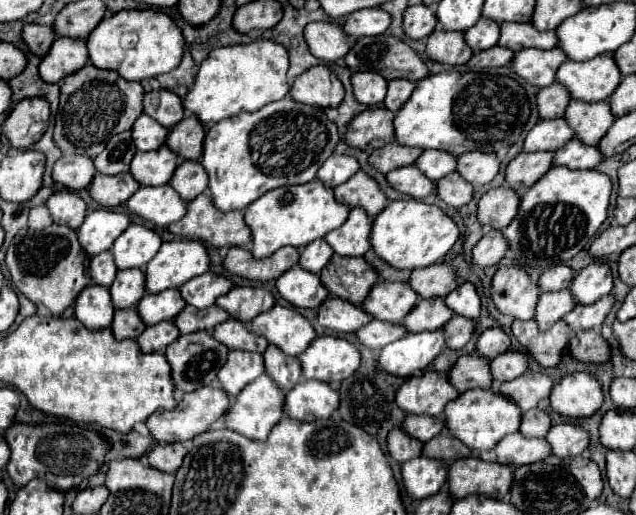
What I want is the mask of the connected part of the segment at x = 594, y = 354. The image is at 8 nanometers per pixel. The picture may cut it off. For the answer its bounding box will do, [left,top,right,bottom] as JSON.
[571,330,611,362]

